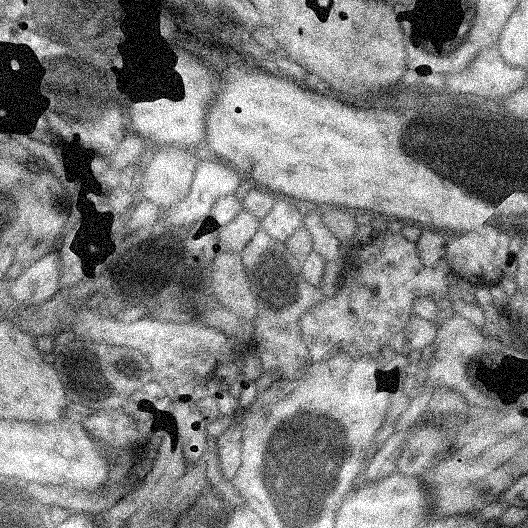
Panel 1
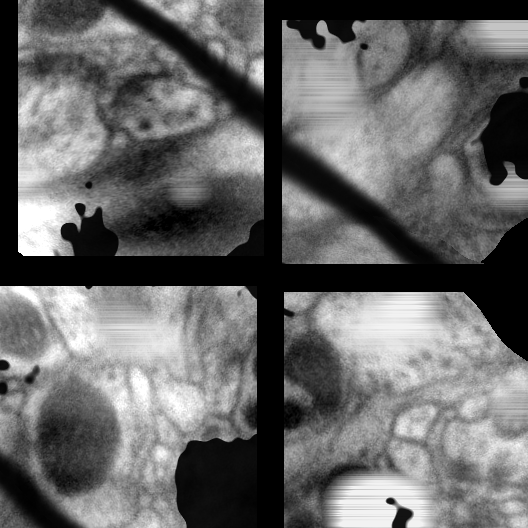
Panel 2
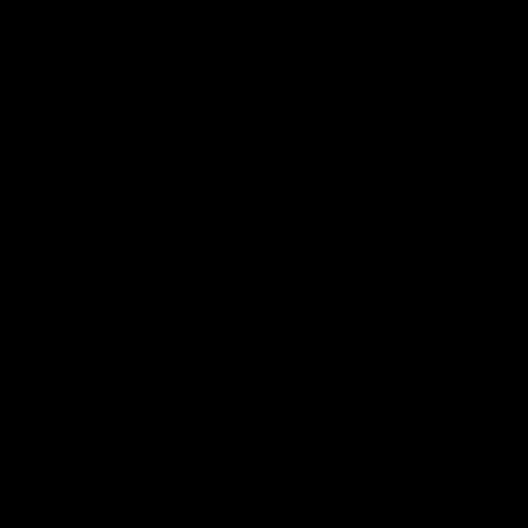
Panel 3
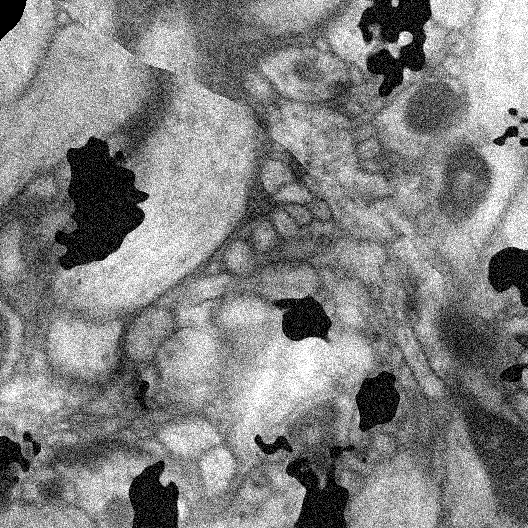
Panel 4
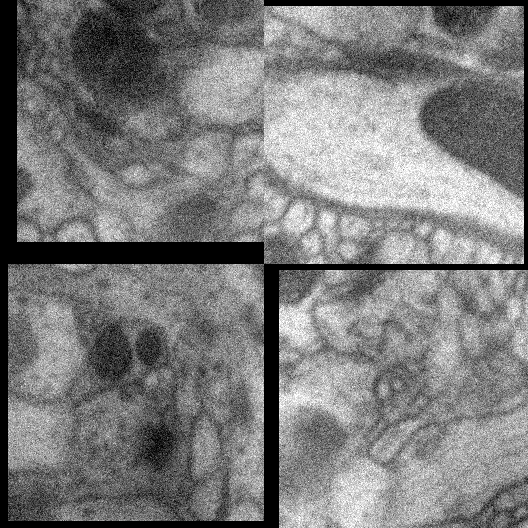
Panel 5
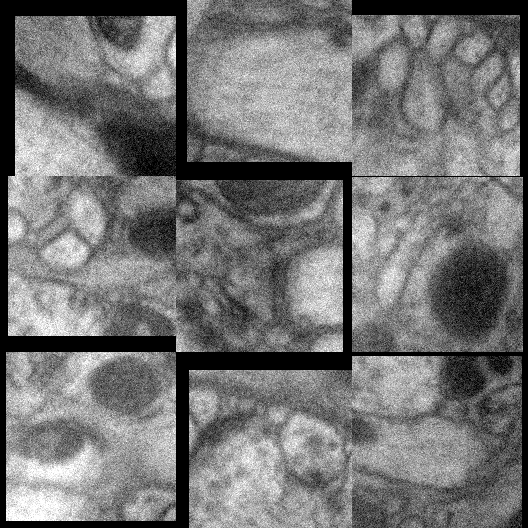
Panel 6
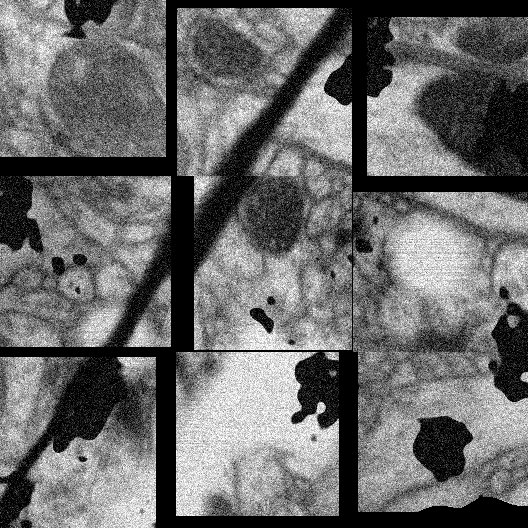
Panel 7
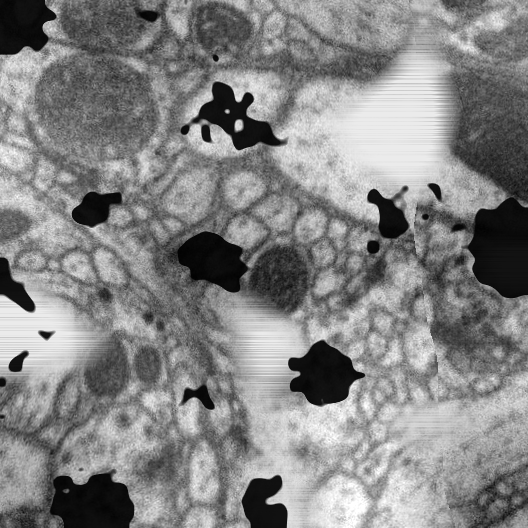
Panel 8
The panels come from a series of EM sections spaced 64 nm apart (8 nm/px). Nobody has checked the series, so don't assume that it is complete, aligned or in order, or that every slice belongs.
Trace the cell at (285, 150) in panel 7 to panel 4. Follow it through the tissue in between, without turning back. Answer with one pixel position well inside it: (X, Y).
(265, 237)

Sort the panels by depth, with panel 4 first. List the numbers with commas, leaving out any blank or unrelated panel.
4, 6, 2, 1, 5, 8, 7

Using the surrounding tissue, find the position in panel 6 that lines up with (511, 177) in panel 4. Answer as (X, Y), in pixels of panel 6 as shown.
(71, 480)

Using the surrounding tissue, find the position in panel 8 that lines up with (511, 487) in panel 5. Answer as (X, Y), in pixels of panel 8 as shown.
(505, 474)

